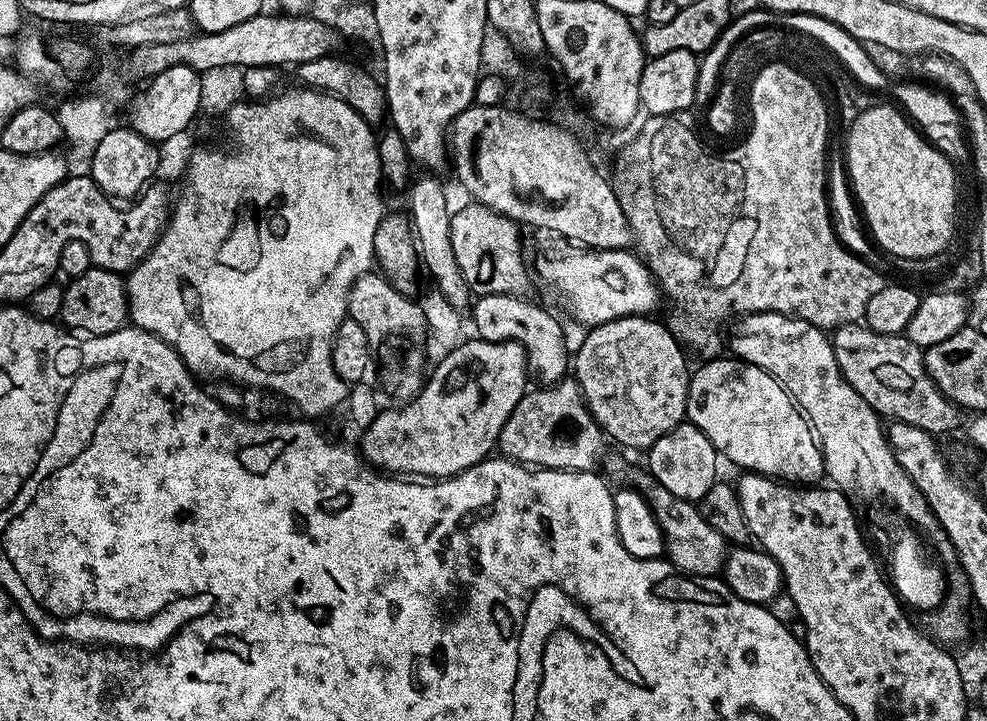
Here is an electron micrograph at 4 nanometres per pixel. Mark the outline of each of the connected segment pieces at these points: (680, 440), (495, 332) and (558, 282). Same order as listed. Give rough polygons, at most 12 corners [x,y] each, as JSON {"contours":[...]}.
{"contours":[[[690,422],[647,449],[670,494],[699,502],[717,483],[716,447]],[[524,296],[471,305],[475,335],[524,347],[537,385],[569,375],[564,328]],[[552,244],[534,276],[588,328],[662,300],[635,251]]]}

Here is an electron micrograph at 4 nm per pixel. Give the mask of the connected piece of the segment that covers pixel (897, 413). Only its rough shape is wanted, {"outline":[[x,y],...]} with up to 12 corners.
{"outline":[[857,322],[830,339],[878,416],[935,436],[969,415],[941,394],[923,349]]}

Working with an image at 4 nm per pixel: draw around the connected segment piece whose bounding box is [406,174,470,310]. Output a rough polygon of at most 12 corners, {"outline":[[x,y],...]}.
{"outline":[[432,174],[407,189],[423,271],[453,310],[470,289],[454,246],[448,196]]}

